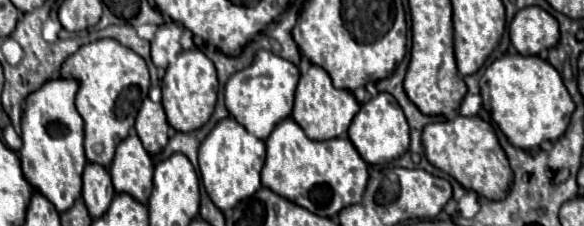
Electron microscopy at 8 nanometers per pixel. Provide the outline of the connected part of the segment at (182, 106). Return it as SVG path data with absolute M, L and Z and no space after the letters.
M182 51L174 63L166 69L166 75L162 79L162 107L166 111L168 123L176 131L196 131L200 129L212 115L214 103L216 103L216 85L218 77L214 71L214 65L210 59L198 51Z

